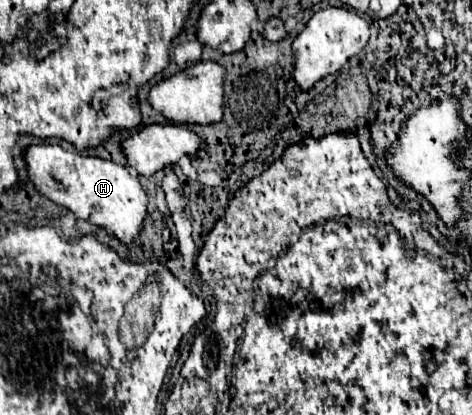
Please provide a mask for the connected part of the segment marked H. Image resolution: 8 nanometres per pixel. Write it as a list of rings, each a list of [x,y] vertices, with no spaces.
[[[30,145],[24,149],[28,179],[34,189],[60,207],[70,209],[78,219],[92,221],[130,245],[142,231],[148,197],[140,181],[124,167],[108,159],[90,157],[80,151],[66,151],[60,145]]]

